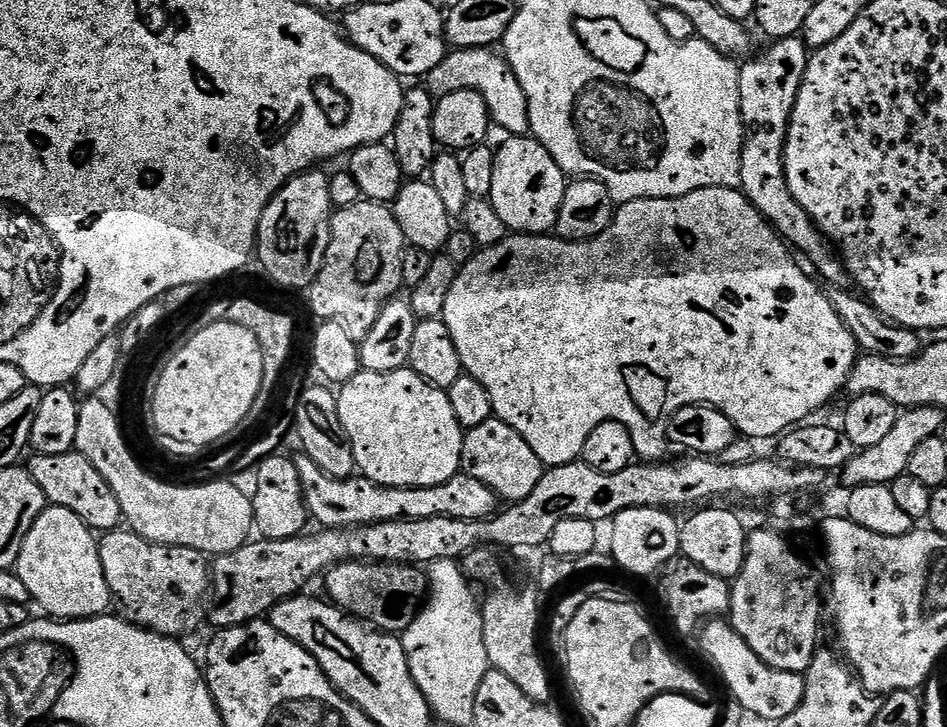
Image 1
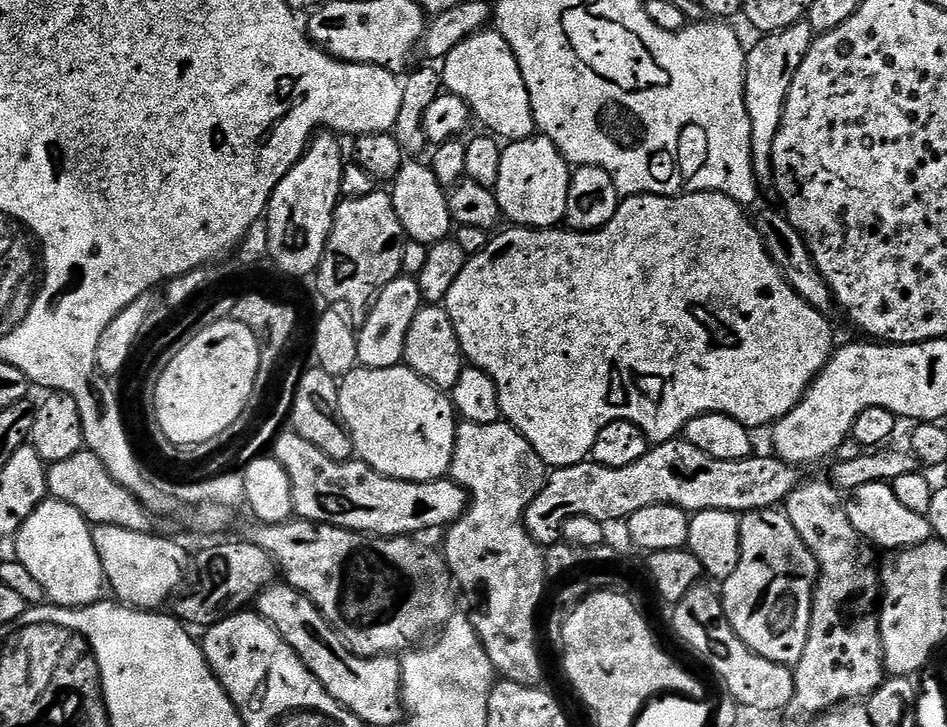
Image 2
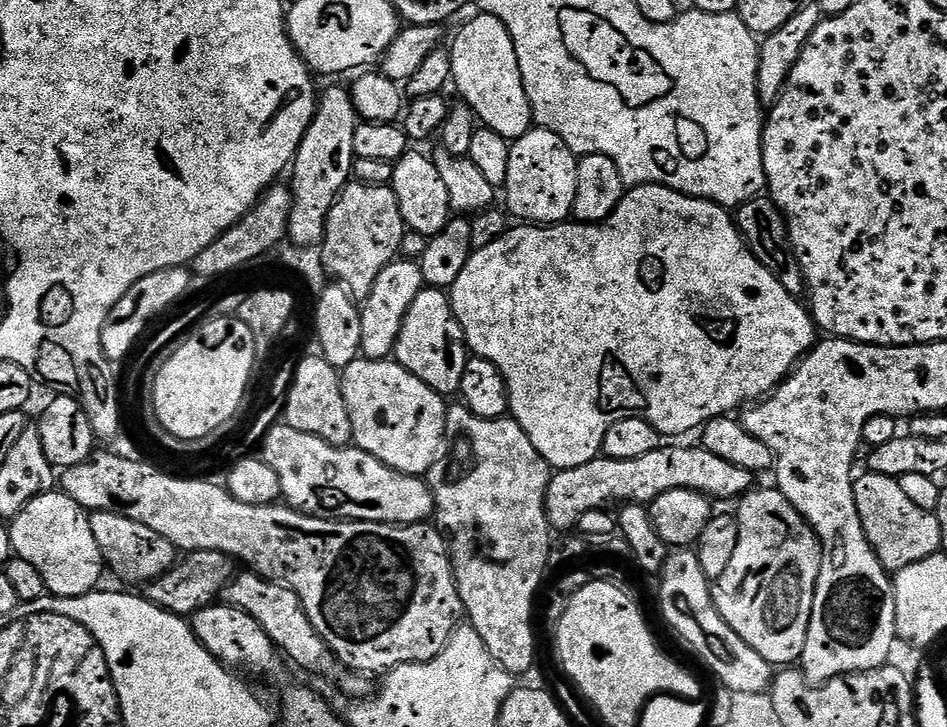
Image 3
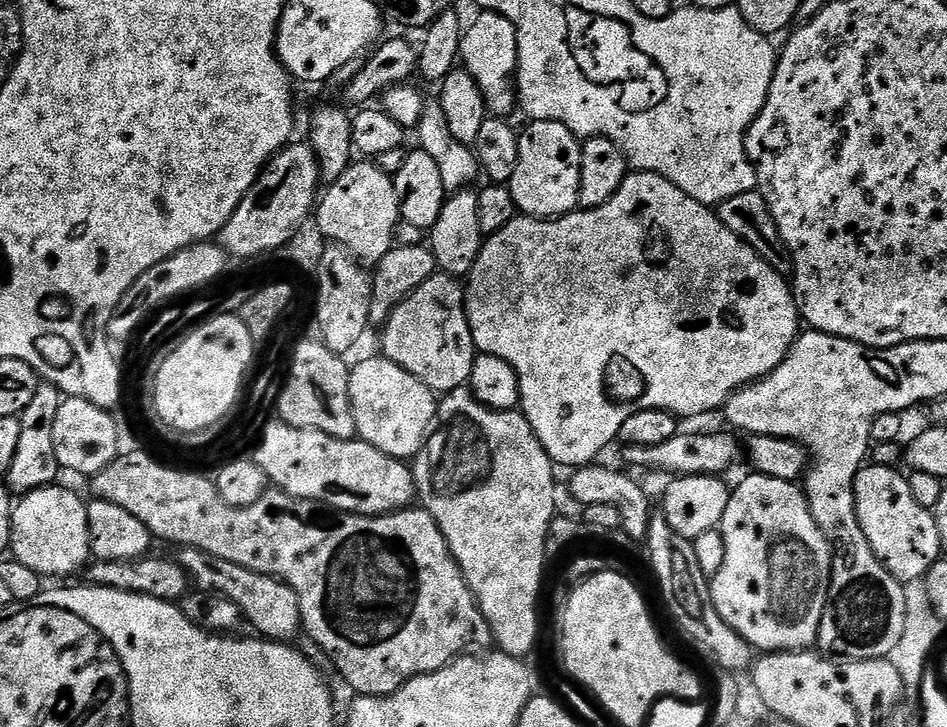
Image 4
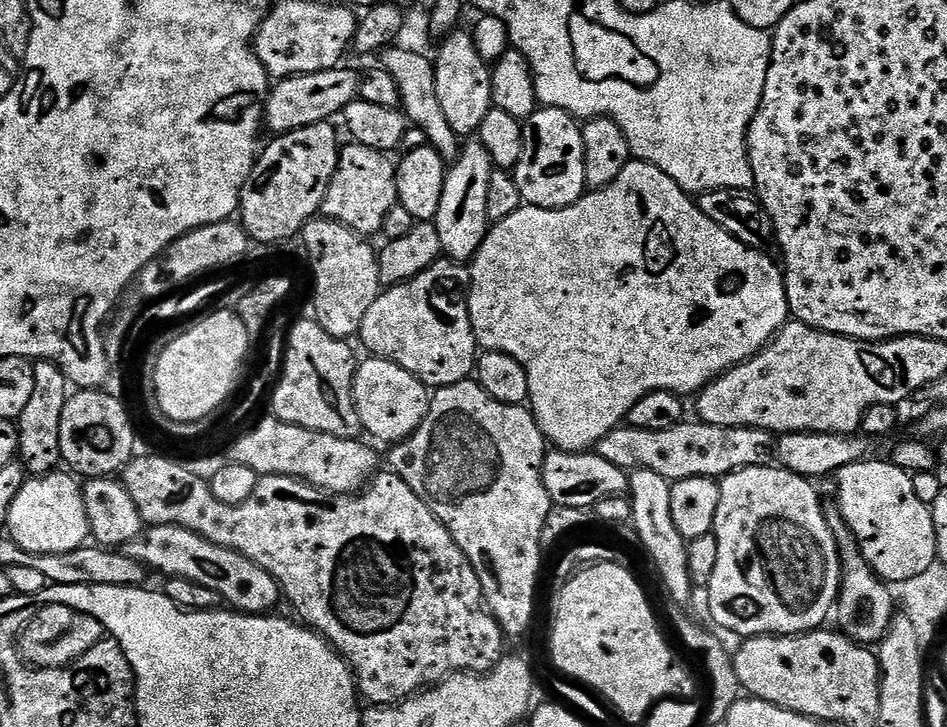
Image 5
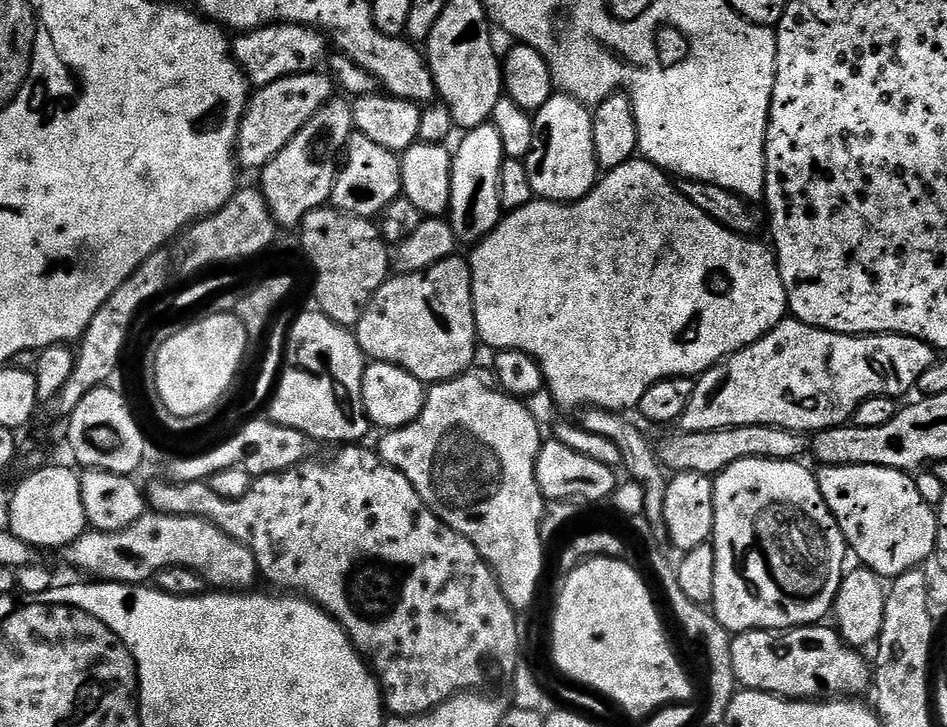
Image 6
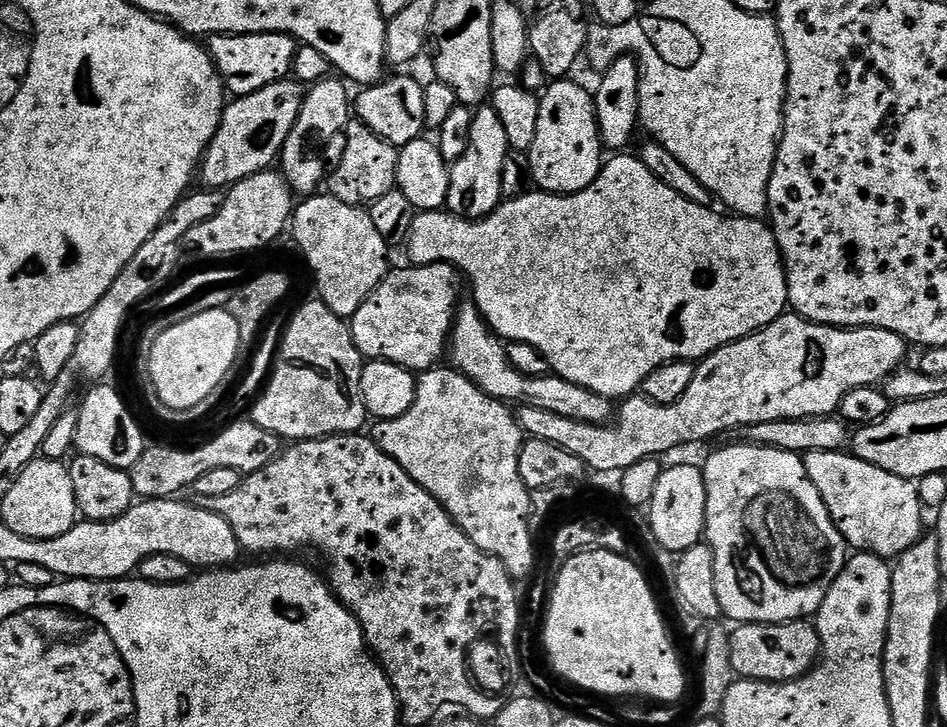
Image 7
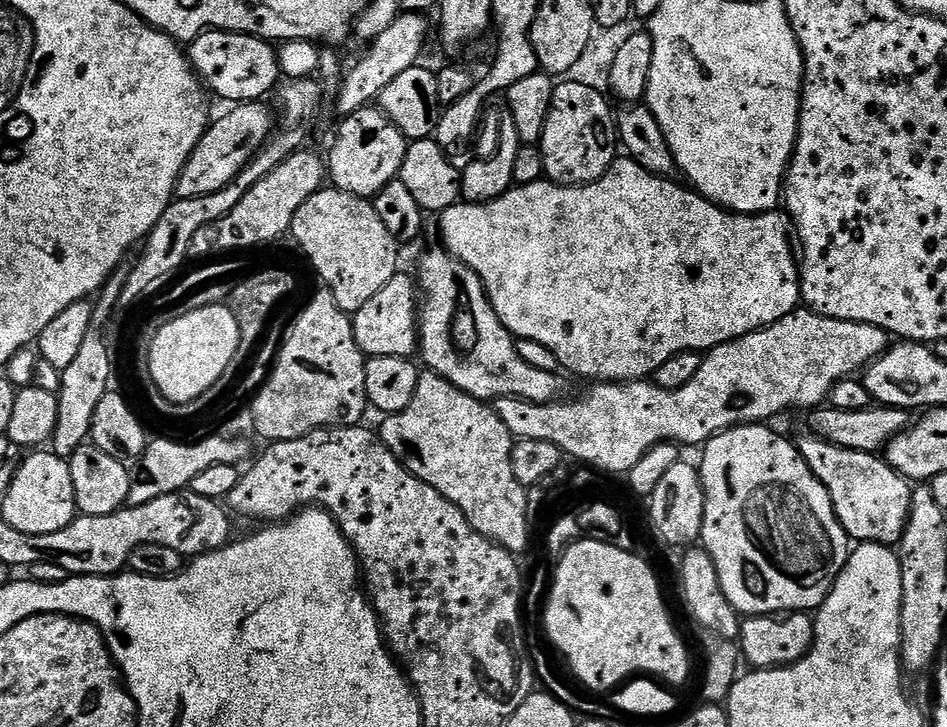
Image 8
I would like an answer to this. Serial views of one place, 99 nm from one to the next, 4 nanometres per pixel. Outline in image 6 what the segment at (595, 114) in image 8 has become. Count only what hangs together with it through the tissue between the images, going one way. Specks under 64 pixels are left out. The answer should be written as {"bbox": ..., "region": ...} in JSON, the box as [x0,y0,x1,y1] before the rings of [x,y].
{"bbox":[523,94,598,202],"region":[[[553,94],[532,116],[532,141],[523,162],[533,193],[539,199],[571,202],[592,191],[598,179],[598,165],[589,105],[572,96]]]}

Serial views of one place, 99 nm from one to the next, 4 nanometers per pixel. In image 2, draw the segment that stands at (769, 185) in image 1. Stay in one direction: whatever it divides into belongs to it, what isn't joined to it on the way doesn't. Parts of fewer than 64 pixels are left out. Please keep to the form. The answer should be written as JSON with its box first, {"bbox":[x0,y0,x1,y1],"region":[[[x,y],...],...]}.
{"bbox":[744,22,814,182],"region":[[[801,22],[791,24],[781,32],[761,35],[759,39],[760,41],[753,48],[749,47],[746,52],[744,93],[752,131],[752,165],[757,181],[764,182],[764,179],[767,181],[772,174],[772,147],[774,138],[778,138],[778,130],[782,126],[782,114],[786,98],[790,94],[790,82],[794,82],[794,74],[798,74],[802,58],[806,58],[814,33],[808,23]]]}

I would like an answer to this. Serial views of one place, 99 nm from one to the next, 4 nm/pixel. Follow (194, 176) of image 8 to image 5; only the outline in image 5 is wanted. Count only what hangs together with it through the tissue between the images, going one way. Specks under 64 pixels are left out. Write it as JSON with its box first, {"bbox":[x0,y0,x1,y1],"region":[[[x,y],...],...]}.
{"bbox":[264,66,361,134],"region":[[[341,66],[322,70],[318,74],[289,76],[281,80],[268,93],[268,102],[264,106],[264,122],[267,131],[272,134],[296,131],[302,127],[314,126],[315,123],[331,121],[343,113],[350,102],[360,95],[361,73],[352,68]]]}

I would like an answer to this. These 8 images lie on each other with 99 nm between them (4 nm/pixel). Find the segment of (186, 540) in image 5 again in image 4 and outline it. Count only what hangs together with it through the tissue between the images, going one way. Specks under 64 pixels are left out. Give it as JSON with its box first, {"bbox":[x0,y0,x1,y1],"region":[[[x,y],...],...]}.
{"bbox":[178,548,301,642],"region":[[[180,548],[178,559],[182,567],[188,571],[188,579],[199,591],[211,592],[217,596],[225,596],[234,606],[240,608],[240,615],[257,628],[261,637],[277,642],[295,641],[296,631],[301,631],[300,607],[298,594],[290,585],[276,580],[273,576],[263,576],[254,570],[246,570],[246,566],[234,566],[234,562],[226,562],[222,558],[214,558],[197,548]]]}

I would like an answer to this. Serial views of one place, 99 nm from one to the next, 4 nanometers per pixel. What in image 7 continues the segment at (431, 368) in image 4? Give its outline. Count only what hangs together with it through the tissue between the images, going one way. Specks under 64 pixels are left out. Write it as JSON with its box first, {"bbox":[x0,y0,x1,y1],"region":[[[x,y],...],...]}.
{"bbox":[350,264,461,374],"region":[[[451,264],[393,267],[350,318],[352,337],[361,356],[389,360],[413,374],[437,367],[445,359],[452,326],[461,303],[457,269]]]}

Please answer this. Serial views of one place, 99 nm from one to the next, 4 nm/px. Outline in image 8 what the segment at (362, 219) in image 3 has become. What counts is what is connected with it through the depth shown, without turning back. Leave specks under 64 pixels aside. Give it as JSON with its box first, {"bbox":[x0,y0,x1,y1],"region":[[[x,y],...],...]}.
{"bbox":[326,106,410,198],"region":[[[369,106],[339,121],[336,141],[326,152],[326,176],[340,192],[374,198],[391,180],[397,179],[410,141],[378,106]]]}

